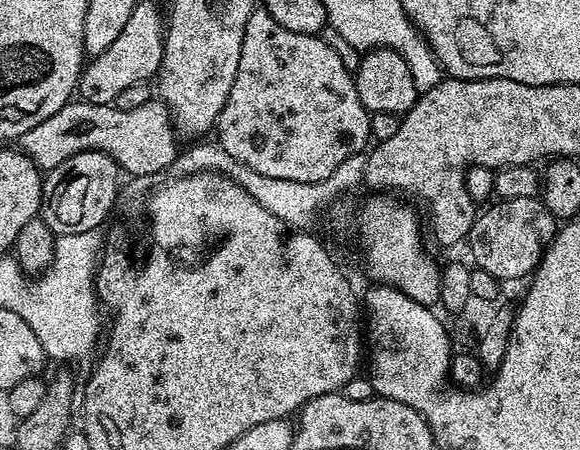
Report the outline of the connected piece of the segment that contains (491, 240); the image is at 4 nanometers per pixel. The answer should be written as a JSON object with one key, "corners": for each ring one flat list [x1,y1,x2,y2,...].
{"corners":[[515,197,515,201,503,199,494,204,494,207,487,208,481,216,473,219,469,230,467,246,469,246,469,255,473,258,472,266,483,273,491,273,491,277,495,277,498,281,521,278,524,280,526,277,532,276,541,263,549,242,553,240,553,236,559,230,558,220,554,219,552,213,541,204,540,198]]}

